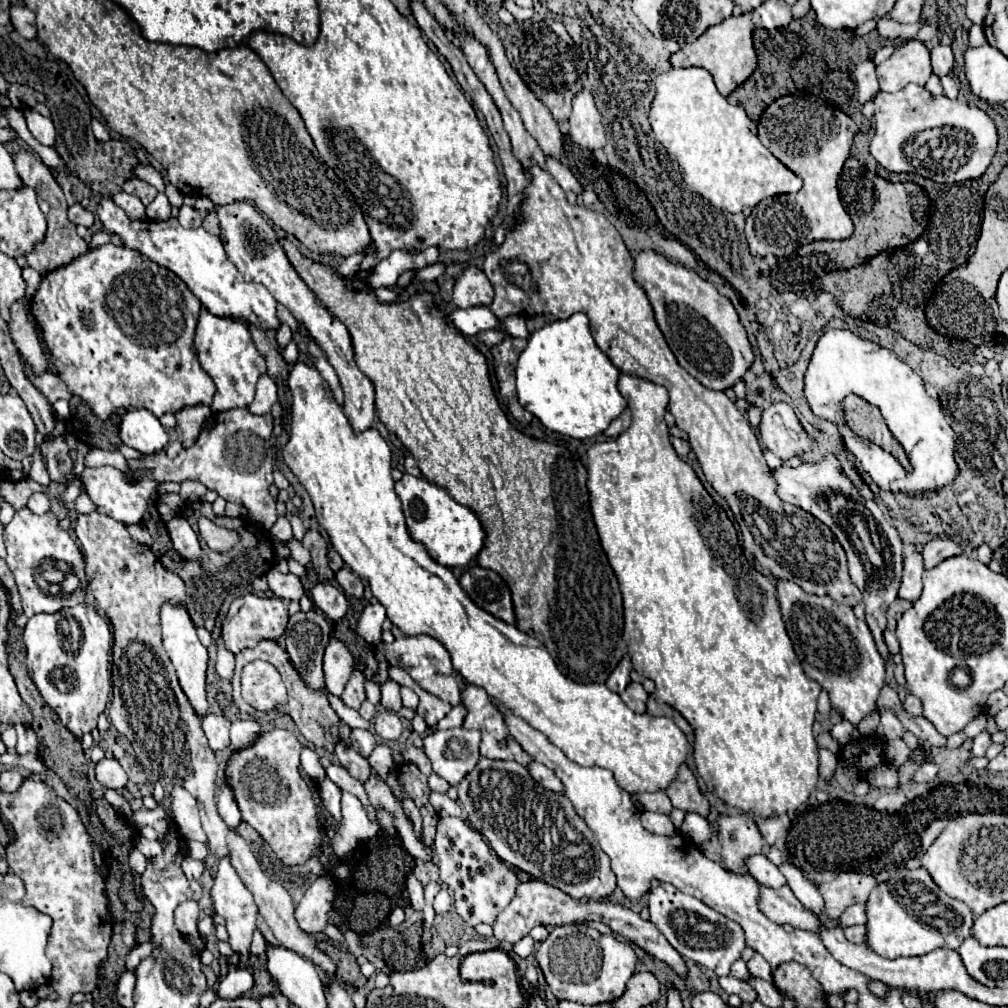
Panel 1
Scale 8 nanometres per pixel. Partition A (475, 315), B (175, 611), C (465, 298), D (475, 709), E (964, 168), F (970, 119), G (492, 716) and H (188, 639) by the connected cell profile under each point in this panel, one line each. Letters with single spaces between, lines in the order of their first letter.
A
B H
C
D G
E F

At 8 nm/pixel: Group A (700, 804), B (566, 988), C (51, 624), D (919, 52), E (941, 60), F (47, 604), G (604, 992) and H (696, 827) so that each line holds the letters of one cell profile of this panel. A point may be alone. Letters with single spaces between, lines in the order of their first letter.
A
B G
C
D
E
F
H

